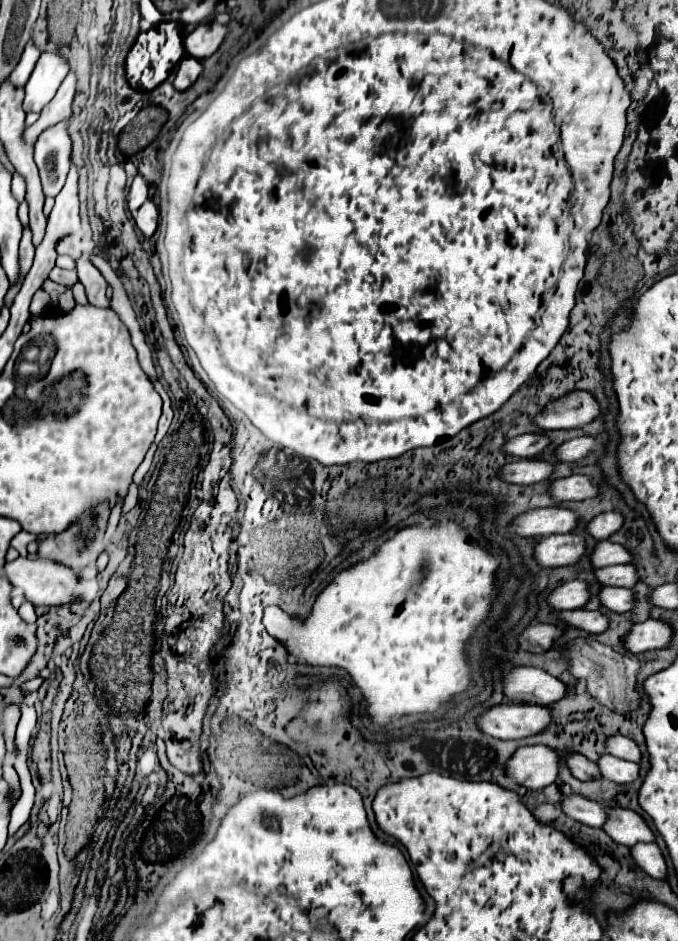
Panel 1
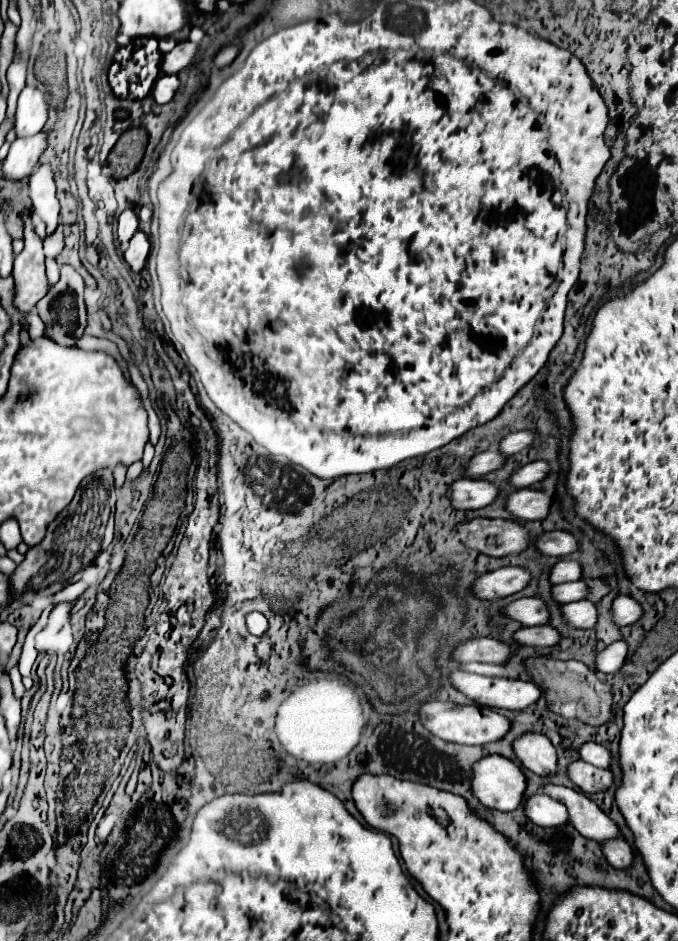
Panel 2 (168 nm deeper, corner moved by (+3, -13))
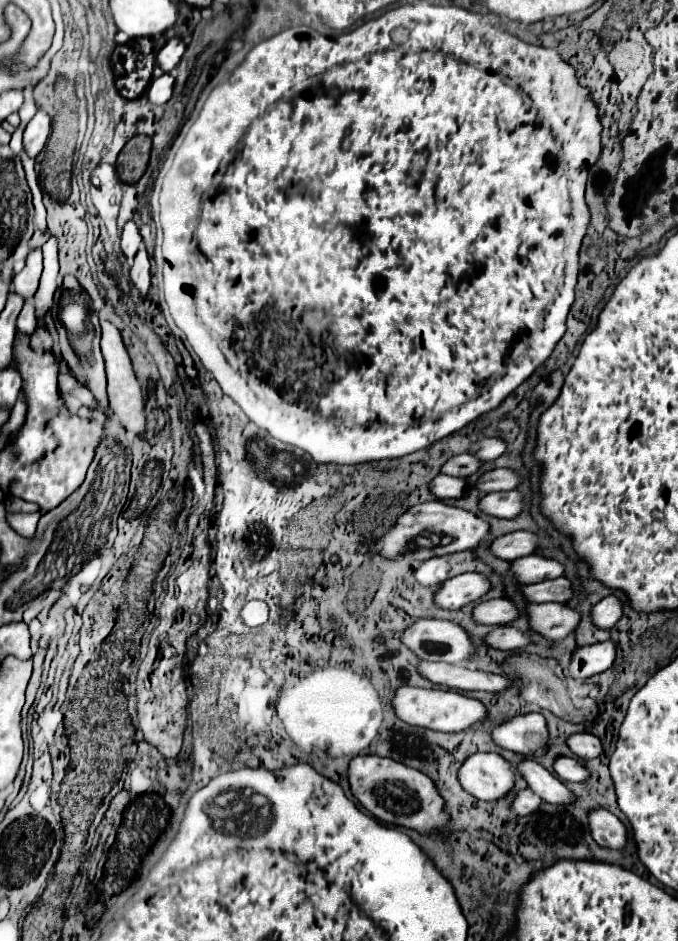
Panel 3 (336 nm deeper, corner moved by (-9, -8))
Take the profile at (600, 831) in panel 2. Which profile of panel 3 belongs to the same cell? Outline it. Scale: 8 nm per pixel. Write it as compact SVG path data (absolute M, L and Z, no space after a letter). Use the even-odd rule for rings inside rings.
M526 759L520 765L520 771L522 771L524 779L528 781L528 787L534 793L538 793L540 797L544 797L546 803L574 805L578 801L578 797L568 789L568 785L564 781L560 781L554 773L550 773L548 769L544 769L534 759Z

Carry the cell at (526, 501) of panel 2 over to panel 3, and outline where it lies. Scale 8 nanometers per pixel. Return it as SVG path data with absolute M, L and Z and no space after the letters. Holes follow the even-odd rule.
M518 489L488 493L486 497L480 499L480 503L482 503L480 507L484 513L494 515L494 517L504 517L504 519L518 517L524 509L524 497Z

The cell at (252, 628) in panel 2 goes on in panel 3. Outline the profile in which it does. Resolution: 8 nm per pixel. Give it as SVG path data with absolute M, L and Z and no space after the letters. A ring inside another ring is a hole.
M250 601L242 609L242 619L248 627L260 627L268 621L268 605L264 601Z

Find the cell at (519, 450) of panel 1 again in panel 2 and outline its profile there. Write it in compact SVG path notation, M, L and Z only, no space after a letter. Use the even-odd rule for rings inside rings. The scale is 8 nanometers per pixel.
M486 450L486 452L480 452L476 454L464 468L464 474L470 476L470 478L480 478L492 470L496 470L498 466L504 464L504 456L498 452L498 450Z

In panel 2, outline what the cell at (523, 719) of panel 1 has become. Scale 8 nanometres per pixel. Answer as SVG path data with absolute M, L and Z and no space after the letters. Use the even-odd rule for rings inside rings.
M430 700L420 706L420 724L428 728L434 736L446 740L446 742L456 742L456 744L470 744L470 746L482 746L488 742L500 740L508 730L510 730L510 720L502 716L500 712L492 708L484 708L478 704L454 704L454 702L442 702L442 700Z

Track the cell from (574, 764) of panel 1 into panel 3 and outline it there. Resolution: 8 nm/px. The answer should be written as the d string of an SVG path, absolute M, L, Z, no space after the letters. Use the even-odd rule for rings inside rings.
M528 713L510 719L494 733L502 749L514 751L522 757L540 757L548 747L548 727L540 713Z

